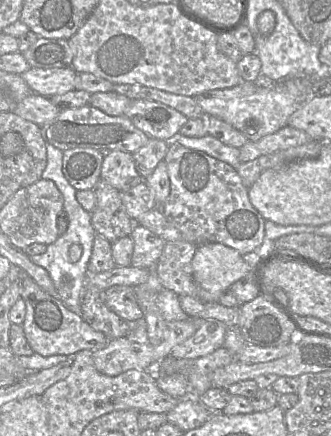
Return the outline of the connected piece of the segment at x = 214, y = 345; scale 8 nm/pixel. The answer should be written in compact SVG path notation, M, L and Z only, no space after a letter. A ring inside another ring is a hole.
M192 319L197 320L196 332L182 344L175 346L170 356L177 359L197 359L224 347L228 329L225 323L215 319Z

